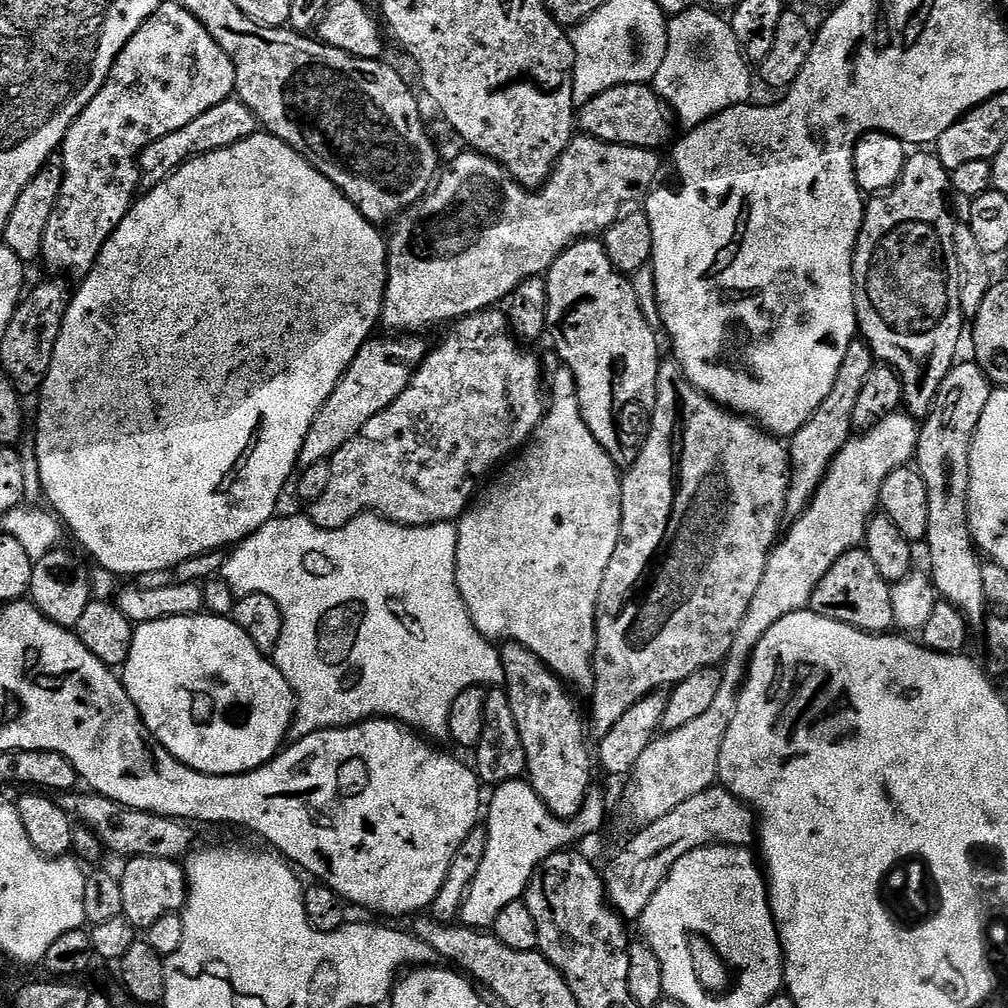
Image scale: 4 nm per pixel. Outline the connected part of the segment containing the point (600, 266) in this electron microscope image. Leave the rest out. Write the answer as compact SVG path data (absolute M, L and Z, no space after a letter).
M589 238L587 240L579 240L577 244L571 244L561 256L552 263L552 267L546 273L548 282L548 326L547 331L552 332L552 340L556 343L556 352L560 355L559 363L563 367L569 368L576 379L576 400L580 403L580 416L586 422L586 426L590 430L590 434L594 434L594 438L598 438L598 442L602 446L602 450L606 450L606 454L610 454L610 458L621 470L631 468L632 463L638 458L640 453L640 445L644 443L646 435L646 418L651 417L652 408L656 405L656 391L658 390L658 374L660 373L660 365L662 363L662 355L660 356L660 344L656 341L656 332L648 325L648 320L644 317L644 308L640 305L640 300L636 297L636 292L632 289L632 284L625 273L619 272L610 262L610 258L606 254L603 243L599 239Z

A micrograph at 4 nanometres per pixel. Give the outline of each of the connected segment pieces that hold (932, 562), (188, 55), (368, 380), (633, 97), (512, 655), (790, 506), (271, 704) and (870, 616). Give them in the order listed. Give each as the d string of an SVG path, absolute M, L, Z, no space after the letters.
M953 364L932 403L931 412L919 425L920 437L914 457L914 467L920 473L922 482L926 482L926 507L929 508L923 538L923 543L928 544L927 575L937 597L956 607L976 630L983 629L986 623L984 608L989 607L989 602L982 586L982 556L970 530L970 450L982 410L986 410L986 402L990 402L993 390L979 364Z
M166 2L153 16L146 18L146 22L142 22L142 26L134 34L134 38L130 38L130 42L126 42L126 46L118 54L118 58L106 78L106 82L98 90L98 94L94 94L94 98L88 103L86 110L82 110L82 114L70 126L70 130L64 139L62 145L64 177L62 178L60 201L56 203L54 214L50 214L50 222L46 225L46 238L42 238L42 250L40 251L42 264L45 264L52 271L49 273L80 272L79 274L87 274L95 266L102 246L108 241L110 234L114 234L114 230L122 222L122 218L126 218L126 214L131 210L134 201L137 199L138 189L140 188L140 165L138 161L142 149L150 146L150 142L158 142L158 138L166 138L166 134L174 134L174 130L182 130L182 126L194 122L194 118L202 118L202 114L206 114L206 110L211 110L214 106L218 106L218 102L229 99L235 91L236 75L234 74L234 66L227 54L214 42L214 38L206 30L206 26L202 26L202 22L198 22L198 18L194 18L194 14L190 14L190 10L184 8L183 3L172 4L172 2Z
M396 334L388 338L392 340L369 338L366 341L362 350L354 354L354 362L350 362L338 386L334 386L334 394L330 394L322 410L314 414L310 434L306 434L306 442L302 442L301 469L331 461L332 455L342 450L342 446L346 446L346 442L350 442L350 438L354 438L358 430L362 430L362 426L374 418L374 414L382 414L382 410L386 410L386 406L390 406L398 394L408 389L430 351L430 344L424 338L420 334Z
M647 84L614 86L578 108L579 131L607 144L656 150L659 149L659 144L673 139L672 124L674 125L673 111L655 89Z
M505 643L500 662L504 667L502 684L508 693L510 710L514 710L514 722L518 722L518 734L526 750L526 779L551 815L573 820L582 810L588 789L594 784L594 756L588 753L585 717L580 717L576 700L567 692L565 681L544 667L540 659L521 644Z
M863 338L852 340L849 348L846 349L846 358L842 358L838 378L834 378L834 390L826 394L822 406L818 406L818 410L814 410L812 417L790 437L790 443L787 445L788 493L784 511L789 521L799 518L810 506L818 486L822 484L828 473L828 467L832 465L832 459L842 450L842 446L846 446L846 442L852 439L854 405L858 402L858 393L866 383L866 377L877 362L876 355Z
M179 616L135 625L122 679L157 744L202 774L237 776L261 768L282 751L292 731L296 696L290 682L227 616Z
M864 547L852 548L818 582L812 595L811 611L822 618L830 618L834 622L848 624L860 632L888 634L893 631L896 619L892 605L893 585L887 584L878 574L878 569L870 559Z

